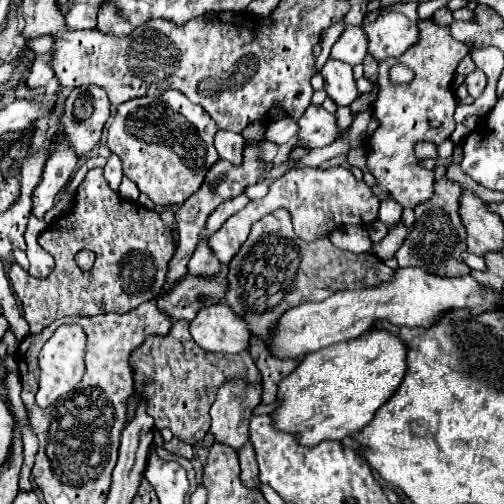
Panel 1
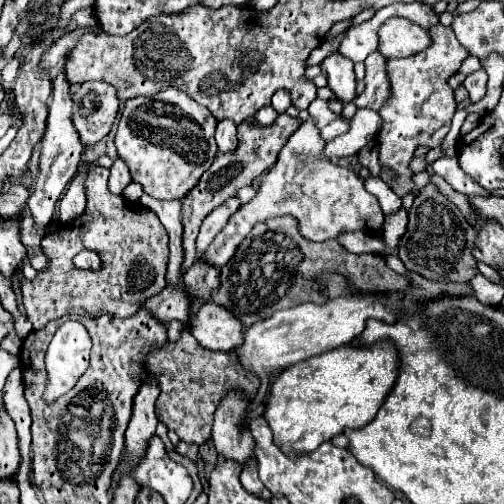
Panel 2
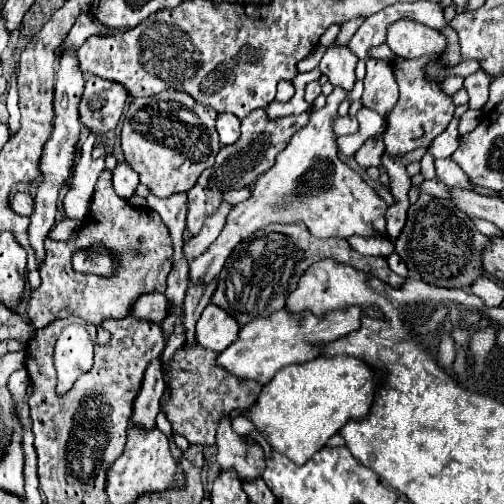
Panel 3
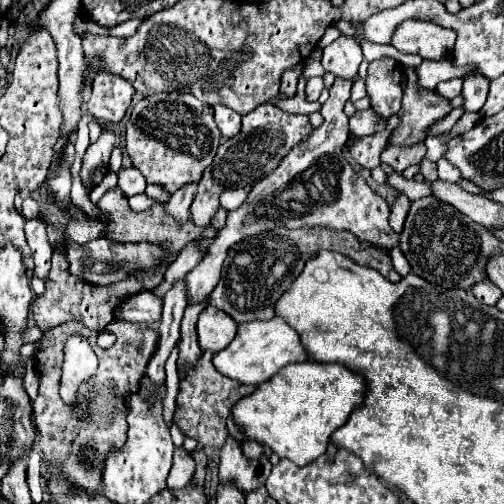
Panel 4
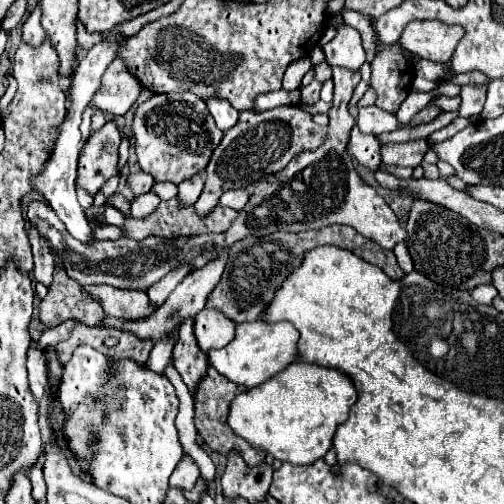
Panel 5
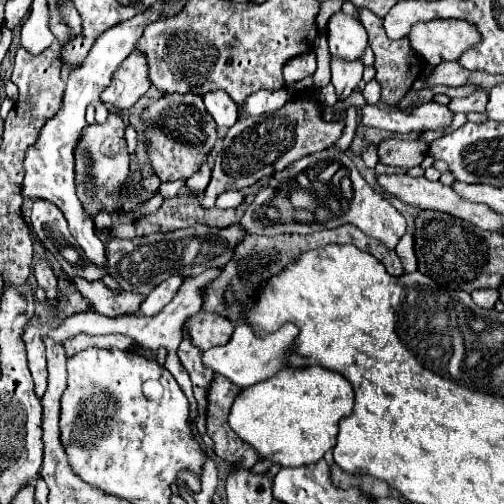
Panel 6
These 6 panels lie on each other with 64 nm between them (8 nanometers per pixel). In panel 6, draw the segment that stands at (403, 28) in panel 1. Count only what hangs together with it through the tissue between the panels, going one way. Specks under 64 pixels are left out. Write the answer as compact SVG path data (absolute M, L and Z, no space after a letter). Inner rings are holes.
M464 20L414 24L408 38L412 48L416 48L430 66L438 66L444 60L458 60L468 48L474 48L482 40L478 28Z

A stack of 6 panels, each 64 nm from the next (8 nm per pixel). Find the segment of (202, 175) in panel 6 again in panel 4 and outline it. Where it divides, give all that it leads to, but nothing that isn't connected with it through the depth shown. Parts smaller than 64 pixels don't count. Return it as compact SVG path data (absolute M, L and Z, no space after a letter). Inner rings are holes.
M198 182L186 184L186 186L182 186L180 190L176 190L176 192L172 194L172 198L168 200L168 204L166 204L168 214L172 214L178 222L188 220L188 216L190 216L190 204L192 204L192 200L194 200L196 190L198 190Z

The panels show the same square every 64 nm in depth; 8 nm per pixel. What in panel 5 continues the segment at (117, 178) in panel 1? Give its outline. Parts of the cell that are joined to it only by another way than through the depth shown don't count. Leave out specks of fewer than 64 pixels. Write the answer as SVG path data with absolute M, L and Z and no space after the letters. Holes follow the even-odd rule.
M138 172L138 174L128 176L128 184L136 194L144 194L144 192L150 192L150 188L154 186L154 180L144 178L144 172Z

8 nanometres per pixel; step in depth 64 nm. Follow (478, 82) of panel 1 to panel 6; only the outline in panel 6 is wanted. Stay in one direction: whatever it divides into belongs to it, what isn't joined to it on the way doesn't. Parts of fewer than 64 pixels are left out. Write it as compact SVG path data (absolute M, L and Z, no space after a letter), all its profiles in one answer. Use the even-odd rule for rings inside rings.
M478 90L466 98L454 98L450 100L448 108L452 112L486 112L486 104L488 104L488 92L486 90Z

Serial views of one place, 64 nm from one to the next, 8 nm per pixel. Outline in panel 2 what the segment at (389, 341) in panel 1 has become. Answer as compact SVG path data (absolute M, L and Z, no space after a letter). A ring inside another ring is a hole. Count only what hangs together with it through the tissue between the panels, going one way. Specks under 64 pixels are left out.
M344 344L286 368L270 386L262 418L268 422L276 444L290 458L298 458L332 440L336 434L342 434L346 428L368 424L390 392L396 376L398 356L392 344L374 344L370 348Z

